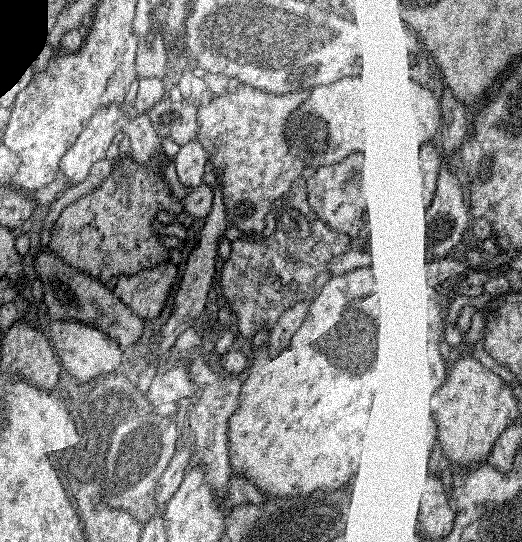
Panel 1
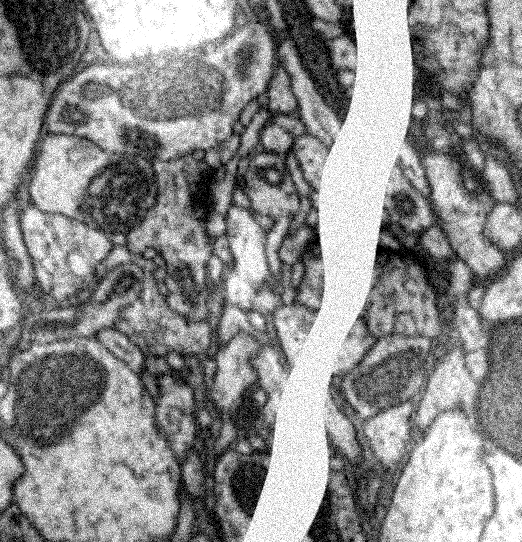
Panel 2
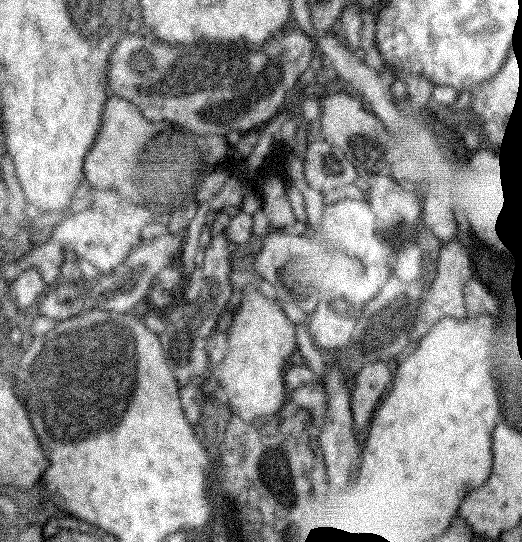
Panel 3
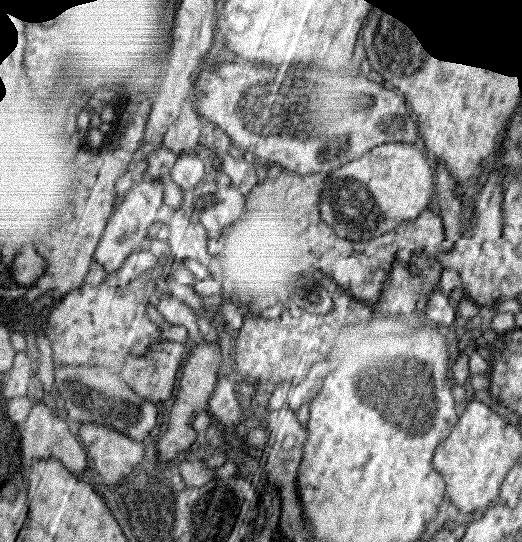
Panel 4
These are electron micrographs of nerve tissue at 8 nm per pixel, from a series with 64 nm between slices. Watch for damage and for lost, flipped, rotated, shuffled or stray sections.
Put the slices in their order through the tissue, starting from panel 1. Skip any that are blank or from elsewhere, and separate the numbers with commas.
1, 4, 2, 3

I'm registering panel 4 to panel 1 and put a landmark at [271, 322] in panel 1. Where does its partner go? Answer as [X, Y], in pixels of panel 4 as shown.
[286, 395]

